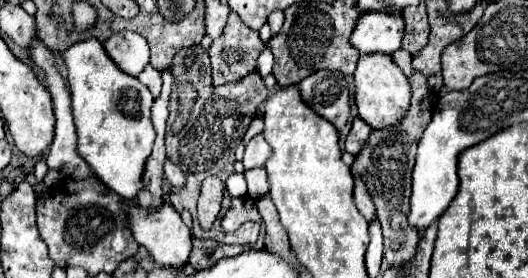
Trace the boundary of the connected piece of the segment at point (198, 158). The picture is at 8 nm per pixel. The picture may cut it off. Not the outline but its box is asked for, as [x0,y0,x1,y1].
[166,46,268,246]

